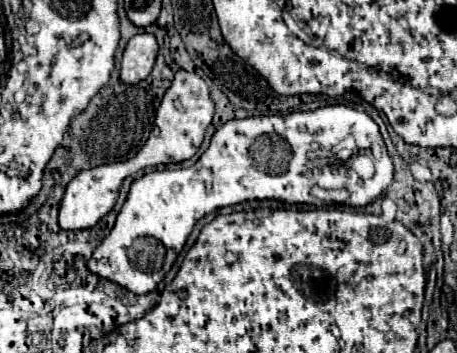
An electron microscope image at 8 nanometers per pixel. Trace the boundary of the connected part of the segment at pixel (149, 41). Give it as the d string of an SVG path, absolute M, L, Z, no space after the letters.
M141 33L135 35L123 53L121 61L121 81L123 83L139 83L149 77L155 59L159 55L159 45L155 35Z

